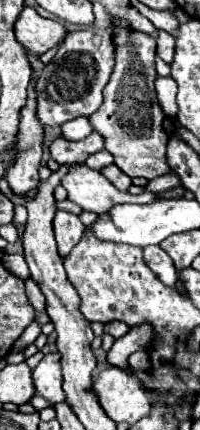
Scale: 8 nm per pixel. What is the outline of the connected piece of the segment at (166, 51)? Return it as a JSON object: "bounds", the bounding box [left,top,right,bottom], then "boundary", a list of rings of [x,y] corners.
{"bounds":[157,31,175,63],"boundary":[[[159,31],[157,33],[157,55],[165,61],[171,63],[173,55],[175,55],[175,37],[167,31]]]}

